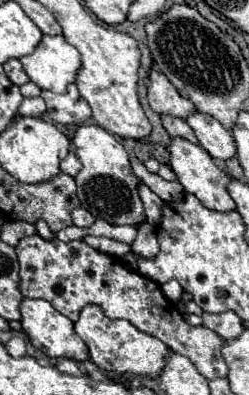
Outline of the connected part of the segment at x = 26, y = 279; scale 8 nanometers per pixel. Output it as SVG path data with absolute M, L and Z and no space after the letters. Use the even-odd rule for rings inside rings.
M40 235L24 237L16 245L16 253L20 261L20 289L24 297L46 299L54 309L72 321L78 319L78 313L86 305L94 303L102 307L108 317L126 319L140 331L164 341L174 353L188 357L206 379L228 375L228 365L220 353L224 339L204 325L200 325L200 329L190 327L178 307L162 295L158 283L136 271L130 271L120 259L104 255L84 241L44 241Z

